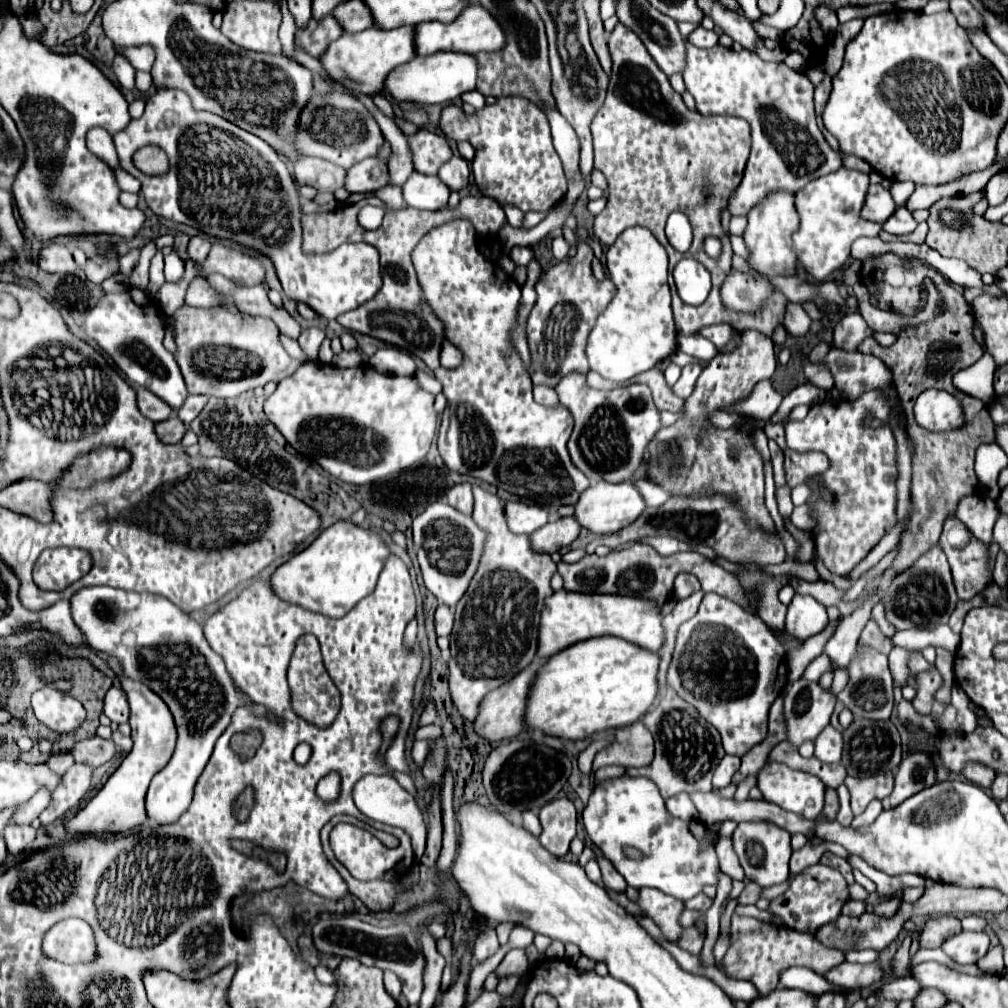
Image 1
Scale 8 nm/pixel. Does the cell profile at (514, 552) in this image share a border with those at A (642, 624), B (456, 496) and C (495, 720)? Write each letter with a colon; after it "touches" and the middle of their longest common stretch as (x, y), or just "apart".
A: touches (538, 624)
B: touches (473, 499)
C: touches (499, 687)

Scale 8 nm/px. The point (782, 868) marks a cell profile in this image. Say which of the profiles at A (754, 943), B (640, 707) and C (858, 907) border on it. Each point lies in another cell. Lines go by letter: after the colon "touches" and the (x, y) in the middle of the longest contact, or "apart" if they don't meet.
A: apart
B: apart
C: apart

